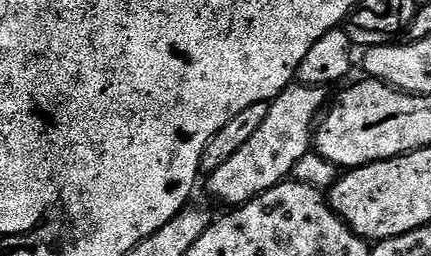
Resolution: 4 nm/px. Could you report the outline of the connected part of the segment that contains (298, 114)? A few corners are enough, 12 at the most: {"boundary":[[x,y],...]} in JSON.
{"boundary":[[296,81],[207,176],[235,209],[313,150],[325,88]]}

